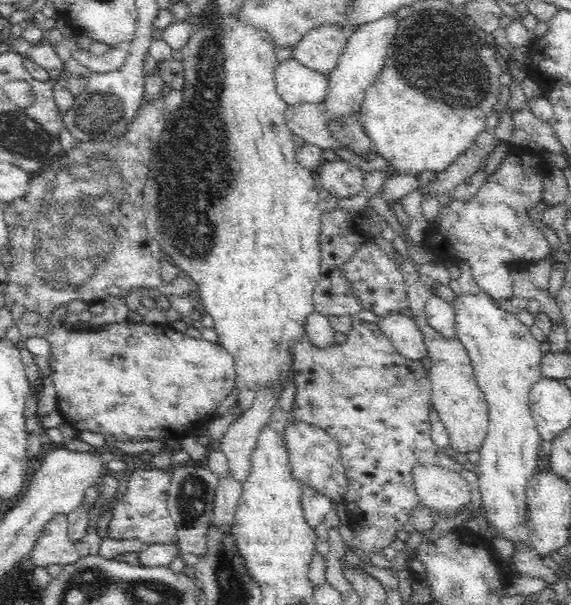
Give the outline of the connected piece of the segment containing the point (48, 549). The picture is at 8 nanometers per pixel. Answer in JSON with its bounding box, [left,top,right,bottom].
[30,513,80,567]

